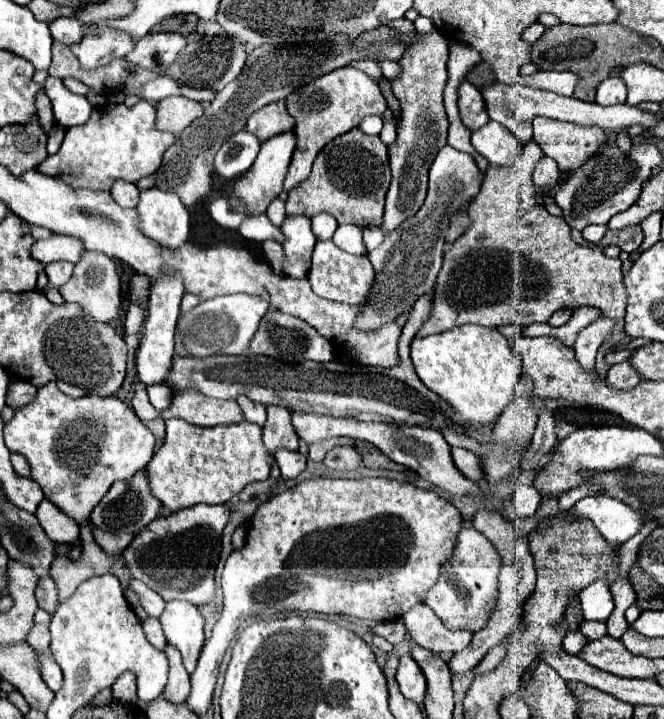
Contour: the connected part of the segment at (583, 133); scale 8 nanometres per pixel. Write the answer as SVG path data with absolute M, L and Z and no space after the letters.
M537 116L533 120L533 130L535 130L533 140L541 146L545 156L553 158L559 164L561 172L577 170L585 160L595 156L597 150L601 148L601 144L607 140L607 134L597 126L581 126L581 124L573 124L573 122L543 118L543 116Z

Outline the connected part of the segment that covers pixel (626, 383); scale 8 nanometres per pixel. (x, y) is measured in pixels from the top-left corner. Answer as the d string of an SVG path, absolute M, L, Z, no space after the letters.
M625 360L625 362L621 362L621 364L615 364L611 370L609 370L609 374L607 374L607 384L611 386L611 388L619 388L619 390L629 390L629 388L633 388L633 386L637 386L641 382L641 376L639 376L639 372L631 366L631 362L629 360Z

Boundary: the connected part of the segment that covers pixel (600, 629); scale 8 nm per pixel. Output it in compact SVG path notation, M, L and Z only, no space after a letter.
M585 620L585 622L581 624L581 628L583 628L583 634L585 634L589 640L597 640L597 638L607 636L607 626L605 626L605 622L589 622L589 620Z

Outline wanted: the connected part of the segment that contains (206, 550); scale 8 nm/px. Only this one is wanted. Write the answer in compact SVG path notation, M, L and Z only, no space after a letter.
M195 504L193 508L183 508L171 512L169 516L157 516L157 520L153 520L145 532L131 540L121 558L131 576L143 580L163 600L179 598L195 606L203 606L211 602L215 594L213 572L221 552L221 534L227 520L229 508L225 504Z

